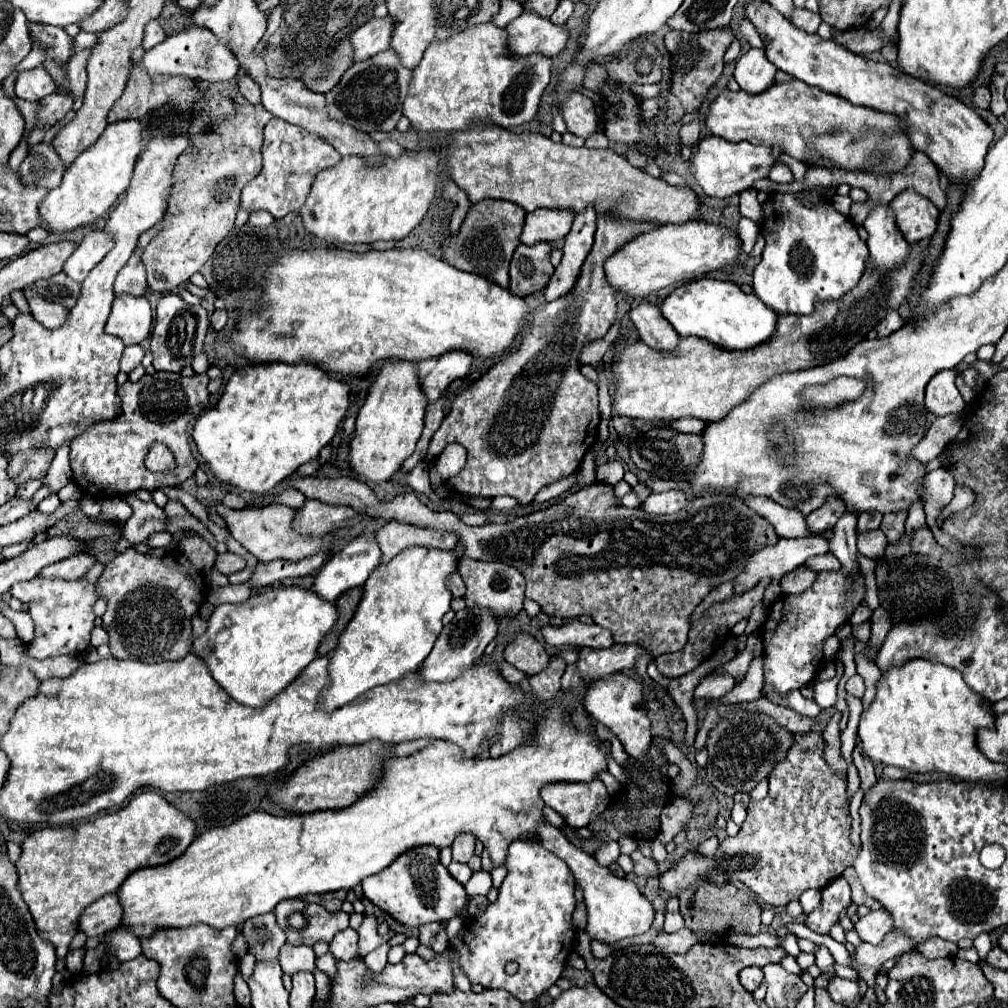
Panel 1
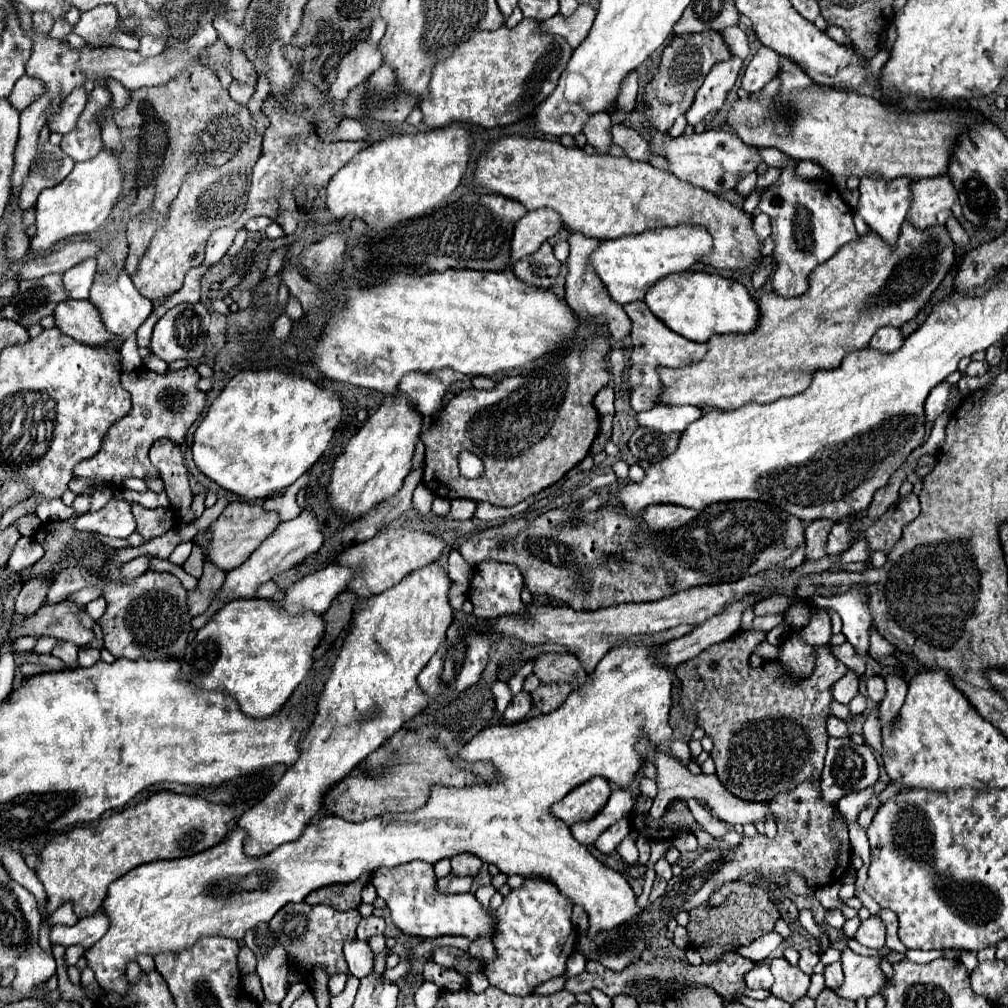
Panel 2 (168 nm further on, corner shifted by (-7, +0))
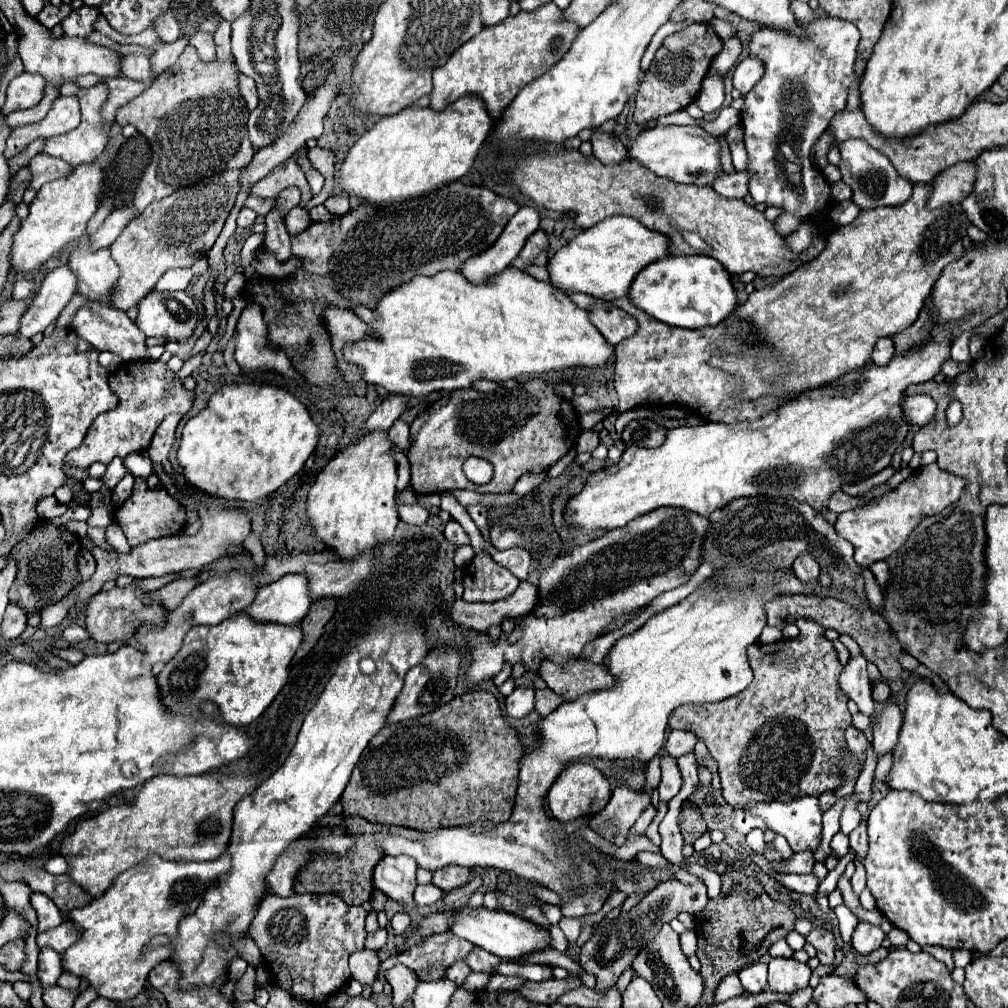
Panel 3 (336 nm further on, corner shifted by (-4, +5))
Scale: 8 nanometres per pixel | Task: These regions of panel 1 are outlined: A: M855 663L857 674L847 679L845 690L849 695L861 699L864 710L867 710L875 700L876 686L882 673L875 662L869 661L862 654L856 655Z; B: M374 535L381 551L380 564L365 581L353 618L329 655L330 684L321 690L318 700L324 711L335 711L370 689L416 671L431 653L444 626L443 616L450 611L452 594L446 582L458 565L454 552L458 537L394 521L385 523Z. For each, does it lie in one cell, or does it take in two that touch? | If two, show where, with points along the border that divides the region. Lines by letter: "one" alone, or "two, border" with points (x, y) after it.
A: two, border (857, 674), (863, 679), (865, 686), (862, 698)
B: two, border (453, 550), (411, 546), (380, 564)

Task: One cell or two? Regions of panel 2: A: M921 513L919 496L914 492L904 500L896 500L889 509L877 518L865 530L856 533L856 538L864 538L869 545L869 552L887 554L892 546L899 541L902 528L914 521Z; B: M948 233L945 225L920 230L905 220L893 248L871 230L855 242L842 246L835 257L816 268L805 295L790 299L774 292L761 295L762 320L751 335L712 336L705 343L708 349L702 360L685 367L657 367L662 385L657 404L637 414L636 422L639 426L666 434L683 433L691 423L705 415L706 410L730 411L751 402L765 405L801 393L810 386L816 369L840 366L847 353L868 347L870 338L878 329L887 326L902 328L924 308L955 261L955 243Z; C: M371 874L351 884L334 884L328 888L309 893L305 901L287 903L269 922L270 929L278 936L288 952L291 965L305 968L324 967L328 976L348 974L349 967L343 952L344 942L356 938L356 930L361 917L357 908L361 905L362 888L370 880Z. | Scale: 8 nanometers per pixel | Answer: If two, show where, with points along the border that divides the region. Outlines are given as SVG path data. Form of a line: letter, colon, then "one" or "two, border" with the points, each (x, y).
A: one
B: two, border (657, 404), (692, 404), (706, 409)
C: two, border (304, 901), (310, 905), (327, 904), (340, 911), (356, 909)

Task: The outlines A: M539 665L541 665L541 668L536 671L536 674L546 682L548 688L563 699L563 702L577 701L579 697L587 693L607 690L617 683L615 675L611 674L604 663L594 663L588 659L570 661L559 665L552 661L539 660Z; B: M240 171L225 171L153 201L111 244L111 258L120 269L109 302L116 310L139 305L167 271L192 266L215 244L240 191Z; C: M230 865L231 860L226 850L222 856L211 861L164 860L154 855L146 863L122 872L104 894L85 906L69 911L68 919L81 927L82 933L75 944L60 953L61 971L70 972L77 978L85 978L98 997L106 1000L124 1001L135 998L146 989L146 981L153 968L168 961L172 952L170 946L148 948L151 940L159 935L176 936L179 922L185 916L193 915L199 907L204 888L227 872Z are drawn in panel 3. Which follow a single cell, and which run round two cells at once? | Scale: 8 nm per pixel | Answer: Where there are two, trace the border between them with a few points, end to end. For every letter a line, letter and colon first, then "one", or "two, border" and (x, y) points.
A: one
B: one
C: one

